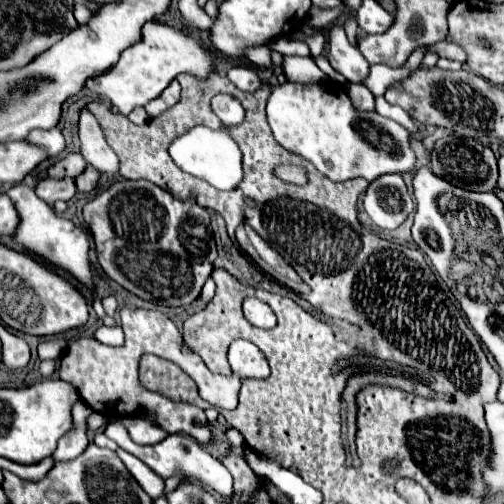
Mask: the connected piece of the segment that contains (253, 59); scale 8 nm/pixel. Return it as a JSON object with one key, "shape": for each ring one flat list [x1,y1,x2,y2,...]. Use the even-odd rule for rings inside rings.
{"shape":[[262,45,262,47,250,47,246,49,246,59,254,65,260,65,260,67,272,67,272,49]]}

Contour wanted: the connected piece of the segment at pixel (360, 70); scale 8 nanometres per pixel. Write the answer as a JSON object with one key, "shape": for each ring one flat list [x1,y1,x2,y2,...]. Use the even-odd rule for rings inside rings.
{"shape":[[332,27,328,35,328,61,330,65,342,73,352,83,362,83,368,77,368,61,362,57,362,53,352,47,346,39,346,33,342,27]]}

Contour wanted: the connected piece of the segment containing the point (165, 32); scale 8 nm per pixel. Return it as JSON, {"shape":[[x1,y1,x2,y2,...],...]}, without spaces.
{"shape":[[148,21,142,27,142,39,128,49,122,51,120,61,104,75,96,79,88,79,88,89,98,89,98,95,106,95,110,103,124,115,128,115,134,107,146,105,156,99,168,83,180,73,192,73,196,77,204,77,212,71,212,57,202,45,186,35,184,31,176,31,172,27,160,25,156,21]]}

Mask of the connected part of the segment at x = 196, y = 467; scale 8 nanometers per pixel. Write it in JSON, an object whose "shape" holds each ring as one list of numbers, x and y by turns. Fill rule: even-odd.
{"shape":[[108,423,104,433,116,441,124,451,132,453,134,457,138,457,140,461,144,461,154,473,158,473,162,479,168,479,172,477,178,469,182,469,182,475,184,479,192,479,192,481,198,481,202,485,208,485,210,489,218,491,220,495,226,495,230,497,234,493,234,485,232,485,232,475,228,473,228,469,224,467,222,461,214,459,208,451,204,451,192,437,186,437,182,433,176,433,176,435,168,435,164,441,156,443,156,445,138,445,130,439,128,431,120,425,120,423]]}

